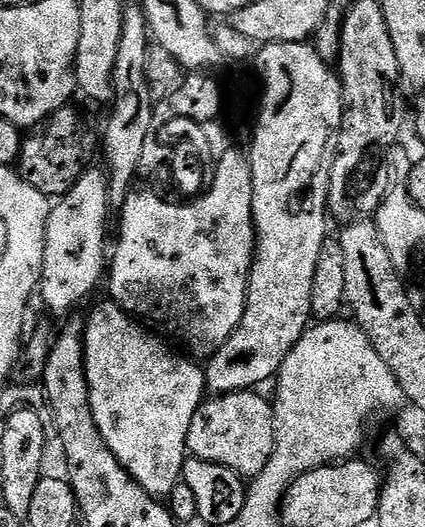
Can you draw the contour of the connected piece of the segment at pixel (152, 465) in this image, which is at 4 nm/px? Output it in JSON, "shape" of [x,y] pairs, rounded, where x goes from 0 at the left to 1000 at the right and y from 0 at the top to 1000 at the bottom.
{"shape":[[[245,571],[195,611],[200,704],[214,782],[252,850],[261,850],[280,880],[289,880],[301,899],[358,945],[388,949],[395,947],[402,926],[428,913],[426,898],[440,867],[440,820],[459,782],[487,755],[482,704],[452,677],[433,670],[414,672],[395,647],[381,645],[358,624],[344,622],[313,598],[287,588],[273,573]]]}

